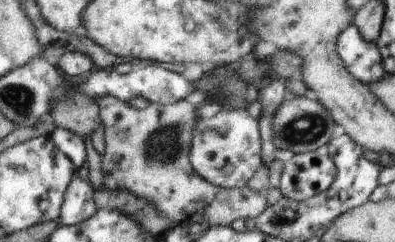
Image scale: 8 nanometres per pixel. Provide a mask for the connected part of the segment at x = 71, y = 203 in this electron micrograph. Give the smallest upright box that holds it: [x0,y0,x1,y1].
[59,176,98,226]

